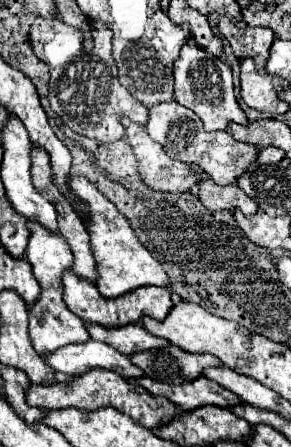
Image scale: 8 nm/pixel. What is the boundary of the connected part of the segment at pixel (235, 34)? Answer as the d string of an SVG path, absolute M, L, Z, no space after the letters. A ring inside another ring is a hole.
M222 16L218 22L218 32L228 40L236 58L250 56L250 58L254 58L258 72L266 72L268 50L274 40L274 32L270 32L270 28L248 26L242 30L242 28L234 26L226 16Z

